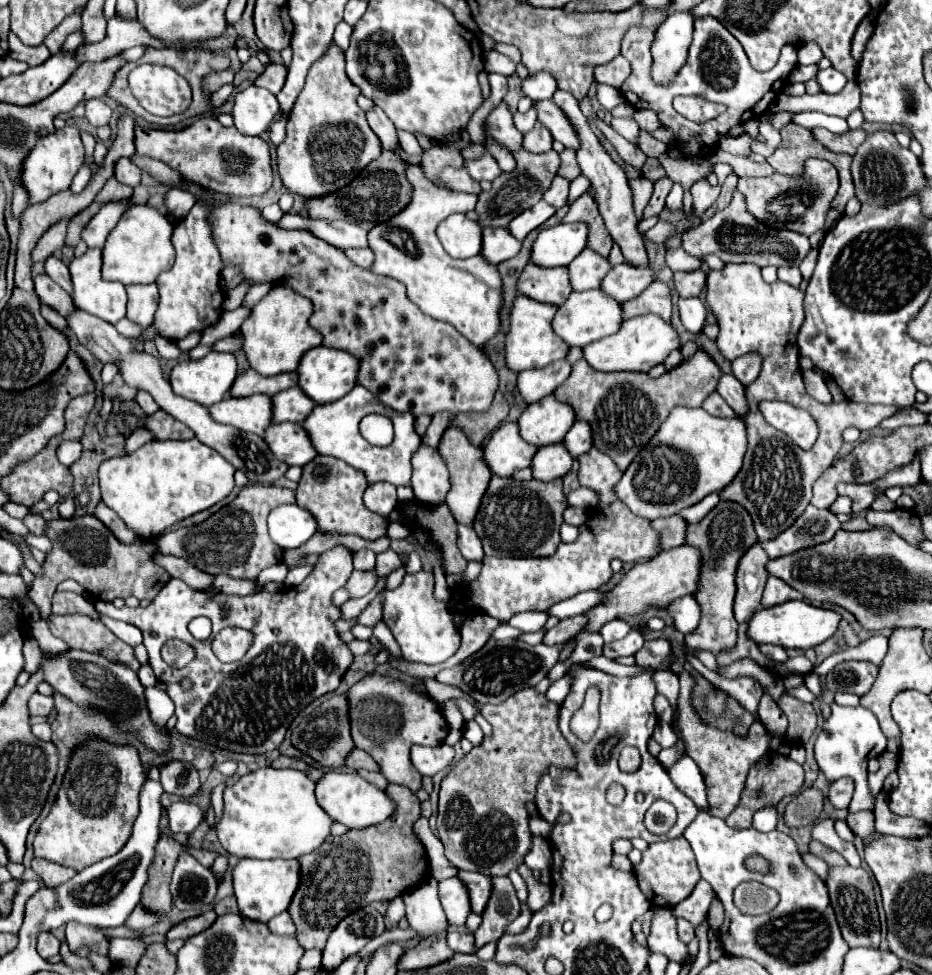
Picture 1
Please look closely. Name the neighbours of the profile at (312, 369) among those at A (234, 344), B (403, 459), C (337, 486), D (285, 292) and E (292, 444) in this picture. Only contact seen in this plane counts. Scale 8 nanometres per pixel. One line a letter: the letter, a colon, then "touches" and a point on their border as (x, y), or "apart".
A: apart
B: touches (337, 399)
C: apart
D: touches (304, 353)
E: apart

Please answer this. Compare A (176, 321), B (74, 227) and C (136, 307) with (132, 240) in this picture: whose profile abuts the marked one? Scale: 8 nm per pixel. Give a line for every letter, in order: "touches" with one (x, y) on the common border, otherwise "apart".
A: touches (175, 253)
B: apart
C: touches (139, 283)

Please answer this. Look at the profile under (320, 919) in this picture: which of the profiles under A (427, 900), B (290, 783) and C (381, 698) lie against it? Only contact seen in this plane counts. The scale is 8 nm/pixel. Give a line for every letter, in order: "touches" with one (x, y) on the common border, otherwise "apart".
A: touches (415, 884)
B: touches (316, 849)
C: touches (402, 785)

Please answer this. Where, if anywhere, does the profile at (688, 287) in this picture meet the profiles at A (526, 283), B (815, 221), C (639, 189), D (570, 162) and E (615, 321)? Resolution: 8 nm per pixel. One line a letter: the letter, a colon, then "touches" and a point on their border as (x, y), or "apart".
A: apart
B: apart
C: apart
D: apart
E: apart

